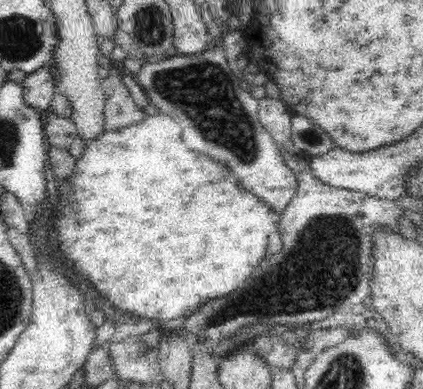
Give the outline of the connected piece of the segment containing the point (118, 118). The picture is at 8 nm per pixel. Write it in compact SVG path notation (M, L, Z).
M111 68L109 75L102 81L102 91L106 95L104 106L104 130L120 130L132 124L142 122L146 117L132 98L128 87L122 82L121 76L126 69Z

